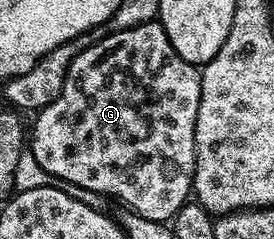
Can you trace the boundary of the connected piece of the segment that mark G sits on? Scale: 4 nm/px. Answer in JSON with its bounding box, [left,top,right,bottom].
[29,20,201,222]

